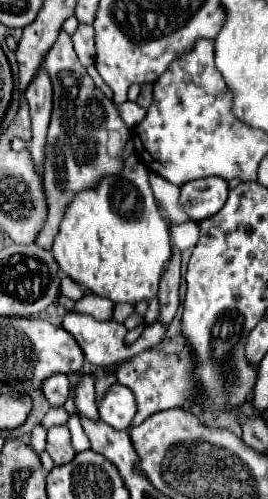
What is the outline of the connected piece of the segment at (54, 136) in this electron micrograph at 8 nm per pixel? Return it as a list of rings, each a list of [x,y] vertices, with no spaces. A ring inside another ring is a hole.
[[[67,32],[59,34],[51,50],[47,52],[43,66],[49,70],[53,82],[53,114],[49,122],[43,164],[43,184],[49,206],[49,218],[47,226],[43,228],[43,234],[35,240],[35,244],[49,250],[71,200],[79,192],[95,188],[105,176],[117,176],[119,172],[123,172],[123,158],[115,158],[109,154],[107,140],[111,132],[117,132],[121,136],[121,142],[125,144],[129,138],[129,128],[121,120],[115,104],[109,98],[105,98],[105,94],[95,86],[87,70],[81,66],[73,50],[71,36]]]

